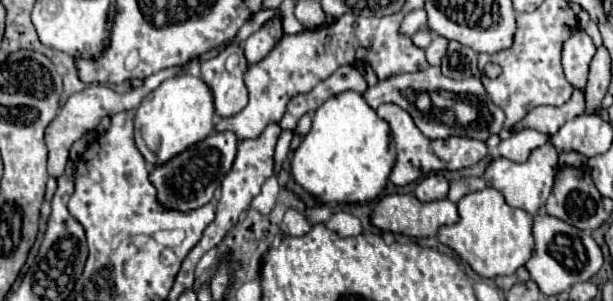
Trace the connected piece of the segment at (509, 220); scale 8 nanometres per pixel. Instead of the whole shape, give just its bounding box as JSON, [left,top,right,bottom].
[437,187,533,279]

